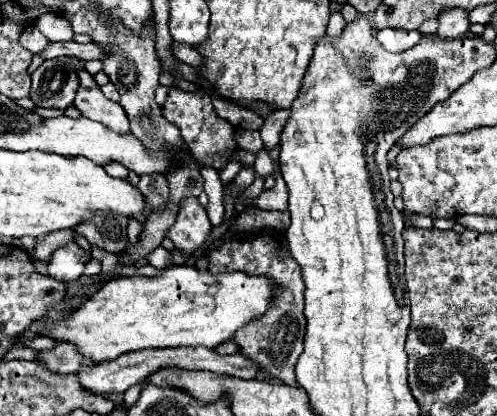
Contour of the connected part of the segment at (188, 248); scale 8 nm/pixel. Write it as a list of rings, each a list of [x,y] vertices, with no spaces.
[[[184,200],[176,216],[176,222],[168,230],[166,238],[174,242],[174,248],[182,250],[184,254],[192,254],[206,242],[206,238],[210,236],[210,230],[212,230],[212,224],[202,204],[198,200]]]

